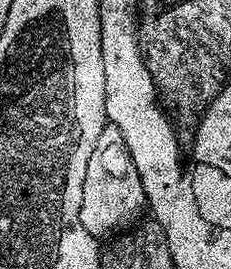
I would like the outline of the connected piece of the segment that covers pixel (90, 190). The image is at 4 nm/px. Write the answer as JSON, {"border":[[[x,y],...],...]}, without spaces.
{"border":[[[107,124],[103,132],[99,132],[99,140],[95,140],[95,152],[91,152],[91,160],[87,160],[79,220],[83,220],[83,228],[87,228],[93,238],[101,240],[104,234],[113,236],[140,223],[146,210],[143,180],[139,180],[139,168],[135,168],[131,160],[127,140],[123,140],[123,132],[119,132],[119,128]]]}

